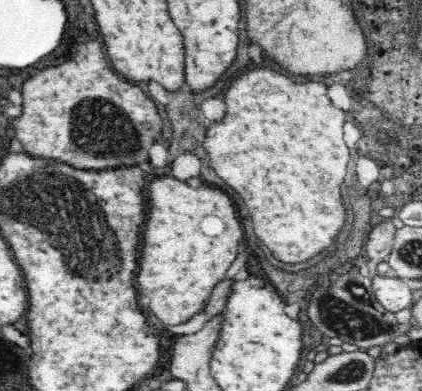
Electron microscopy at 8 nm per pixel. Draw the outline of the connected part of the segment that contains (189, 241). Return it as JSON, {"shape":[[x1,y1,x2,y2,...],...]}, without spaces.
{"shape":[[154,176,152,182,146,184,146,222,144,222,144,230,142,230,142,236,140,236,140,256,138,256,138,290,144,296,150,298,150,310,152,310,152,314,156,314,156,317,162,322,166,322,166,324,176,326,178,323,192,317,194,313,200,312,206,298,210,294,210,290,212,290,212,286,218,284,218,280,223,277,222,274,226,272,226,268,230,266,230,262,238,256,240,240,242,240,242,226,240,226,238,214,234,210,234,202,220,188,204,186,204,182,202,182,202,186,194,188,188,182,172,178,172,176]]}

